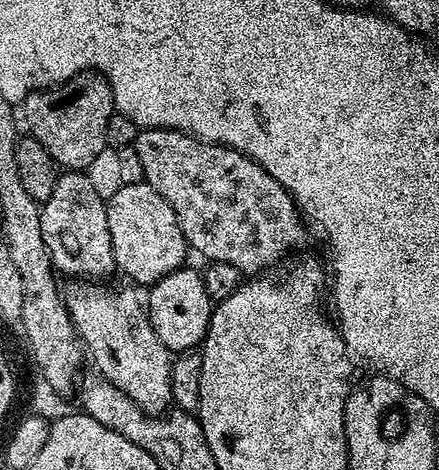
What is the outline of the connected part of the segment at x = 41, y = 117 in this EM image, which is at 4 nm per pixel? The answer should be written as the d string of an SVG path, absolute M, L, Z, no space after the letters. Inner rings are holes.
M94 71L78 73L53 89L38 89L21 103L21 117L31 128L28 129L30 136L37 138L41 147L49 151L56 166L67 171L90 170L90 165L105 152L108 148L106 129L114 113L111 84L102 73Z

